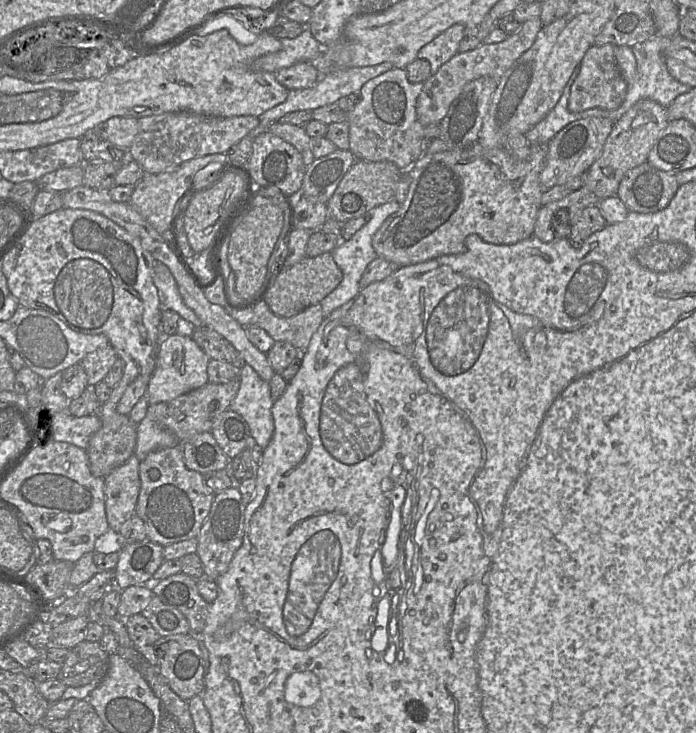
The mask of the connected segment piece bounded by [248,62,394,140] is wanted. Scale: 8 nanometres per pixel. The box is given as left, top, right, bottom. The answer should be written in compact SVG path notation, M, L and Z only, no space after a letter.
M383 62L374 66L352 67L348 69L341 69L339 71L331 71L328 74L322 74L319 81L313 87L289 90L288 96L284 102L267 110L258 117L259 125L254 128L248 136L253 140L259 134L268 131L268 126L271 123L279 121L280 118L287 113L299 110L315 110L328 104L337 103L340 98L349 94L359 94L362 86L367 81L393 68L394 66L392 63Z

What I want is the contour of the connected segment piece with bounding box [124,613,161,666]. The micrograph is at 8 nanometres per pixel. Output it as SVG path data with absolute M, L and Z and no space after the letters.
M141 613L128 617L124 623L135 649L148 663L157 666L155 643L161 636Z

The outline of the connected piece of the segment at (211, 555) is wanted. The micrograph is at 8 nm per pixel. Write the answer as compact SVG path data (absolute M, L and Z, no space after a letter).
M236 485L215 494L209 514L197 538L196 554L201 560L205 578L216 581L228 569L236 551L242 545L246 505L242 501L241 494Z

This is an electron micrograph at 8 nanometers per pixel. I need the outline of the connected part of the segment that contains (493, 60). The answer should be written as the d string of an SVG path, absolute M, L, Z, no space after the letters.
M535 17L524 22L519 30L506 40L494 44L481 44L468 52L457 53L444 63L436 72L424 82L423 89L417 99L416 113L418 121L427 127L440 124L447 115L452 102L459 96L463 87L469 81L480 77L490 77L499 81L513 63L534 44L542 28L540 17Z

